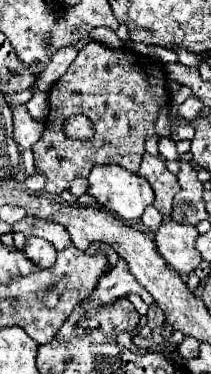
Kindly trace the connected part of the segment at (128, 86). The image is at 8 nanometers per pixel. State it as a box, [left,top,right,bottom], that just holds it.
[32,41,168,193]

